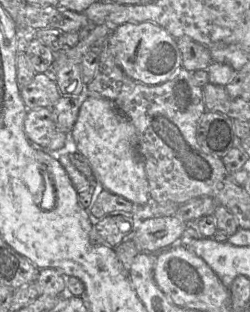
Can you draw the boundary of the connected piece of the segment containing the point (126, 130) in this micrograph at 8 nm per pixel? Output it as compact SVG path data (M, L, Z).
M86 97L69 136L78 152L89 161L95 182L101 188L120 195L135 205L151 202L135 126L112 101L102 97Z

